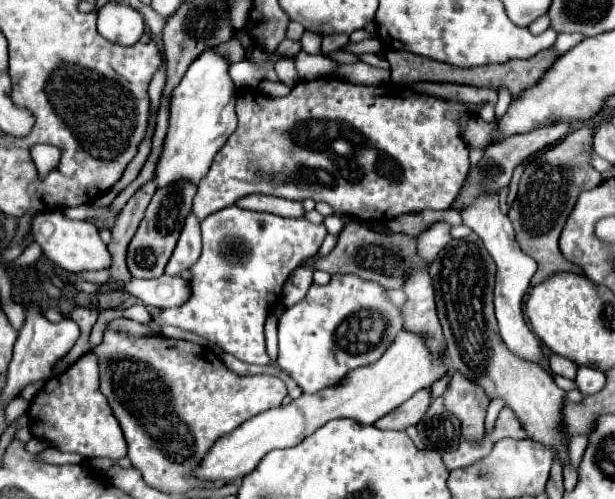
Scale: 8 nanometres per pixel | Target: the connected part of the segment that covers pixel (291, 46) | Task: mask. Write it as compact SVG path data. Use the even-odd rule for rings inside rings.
M284 39L284 41L280 43L280 47L278 47L276 51L278 51L278 53L282 53L284 57L294 57L296 53L300 53L300 49L302 49L300 41L292 41L292 39Z

